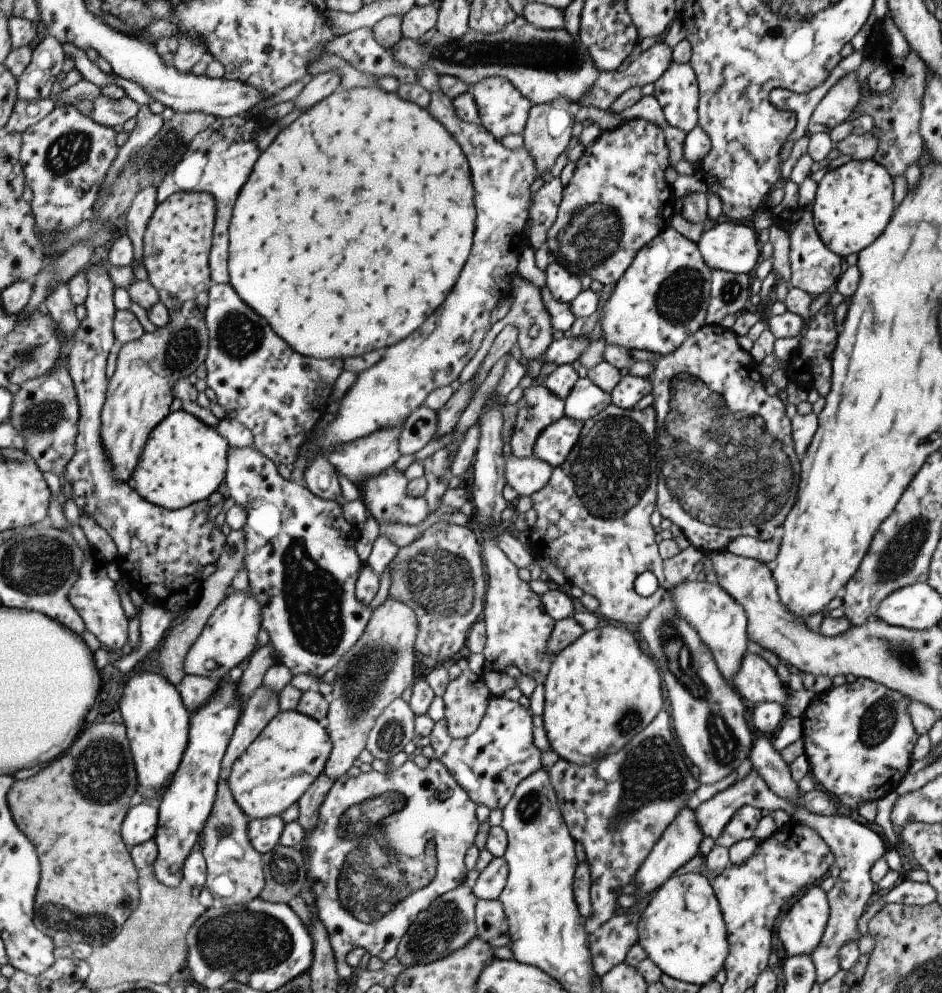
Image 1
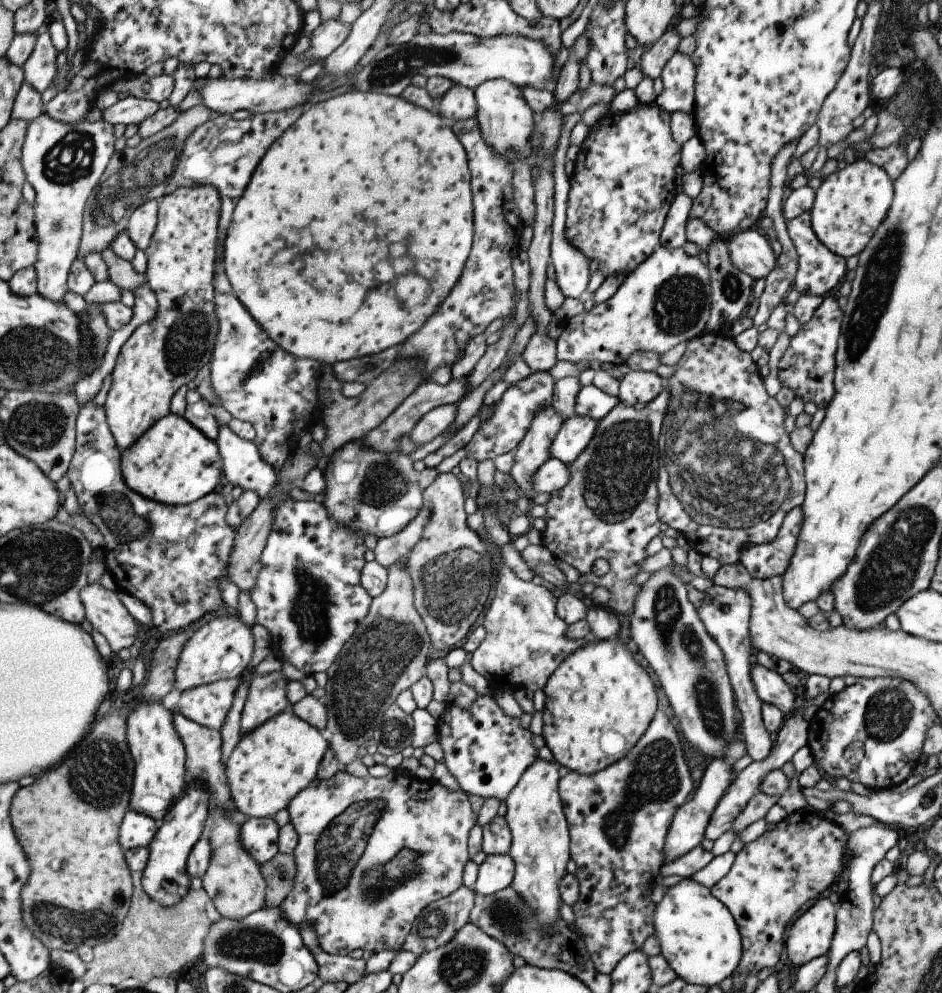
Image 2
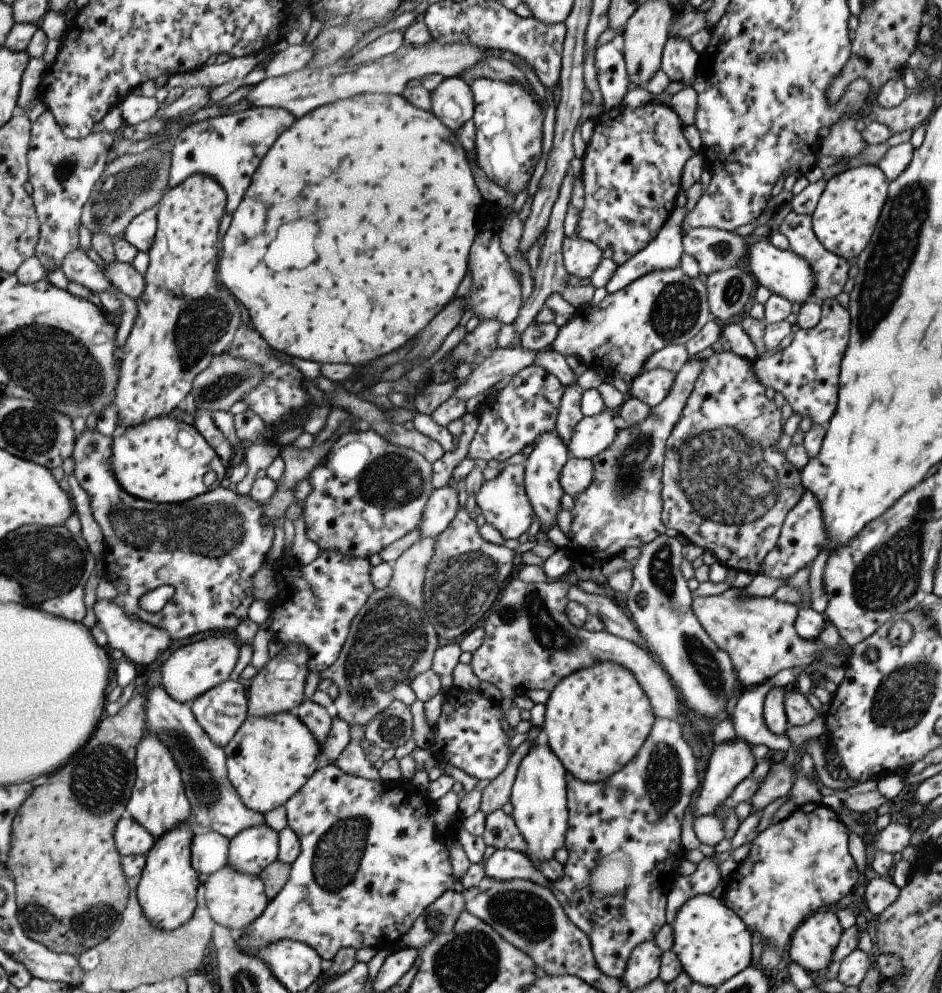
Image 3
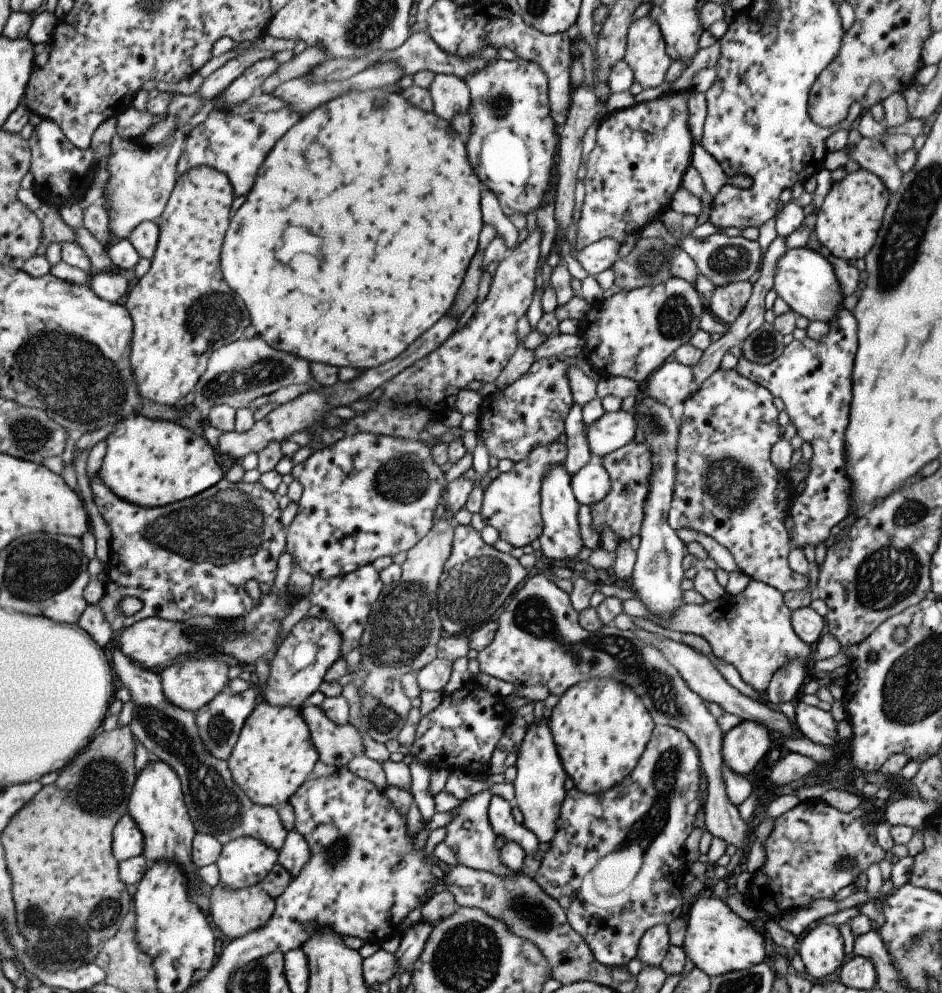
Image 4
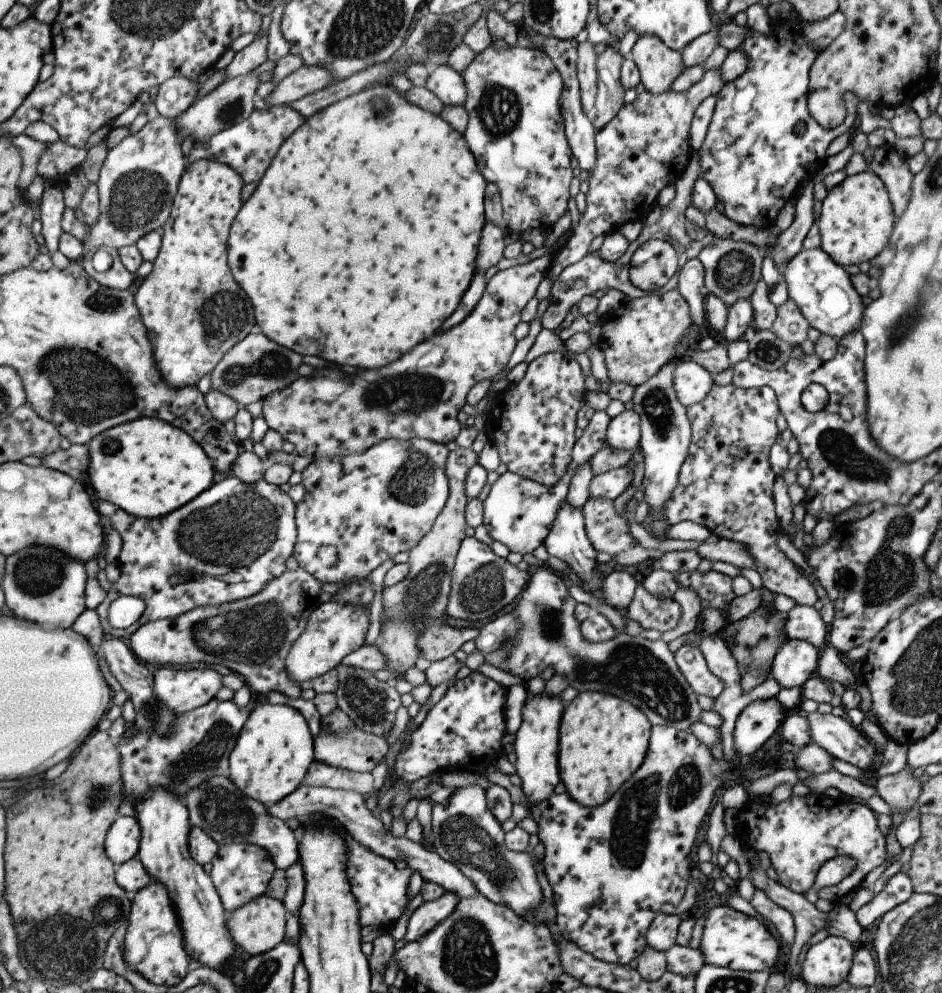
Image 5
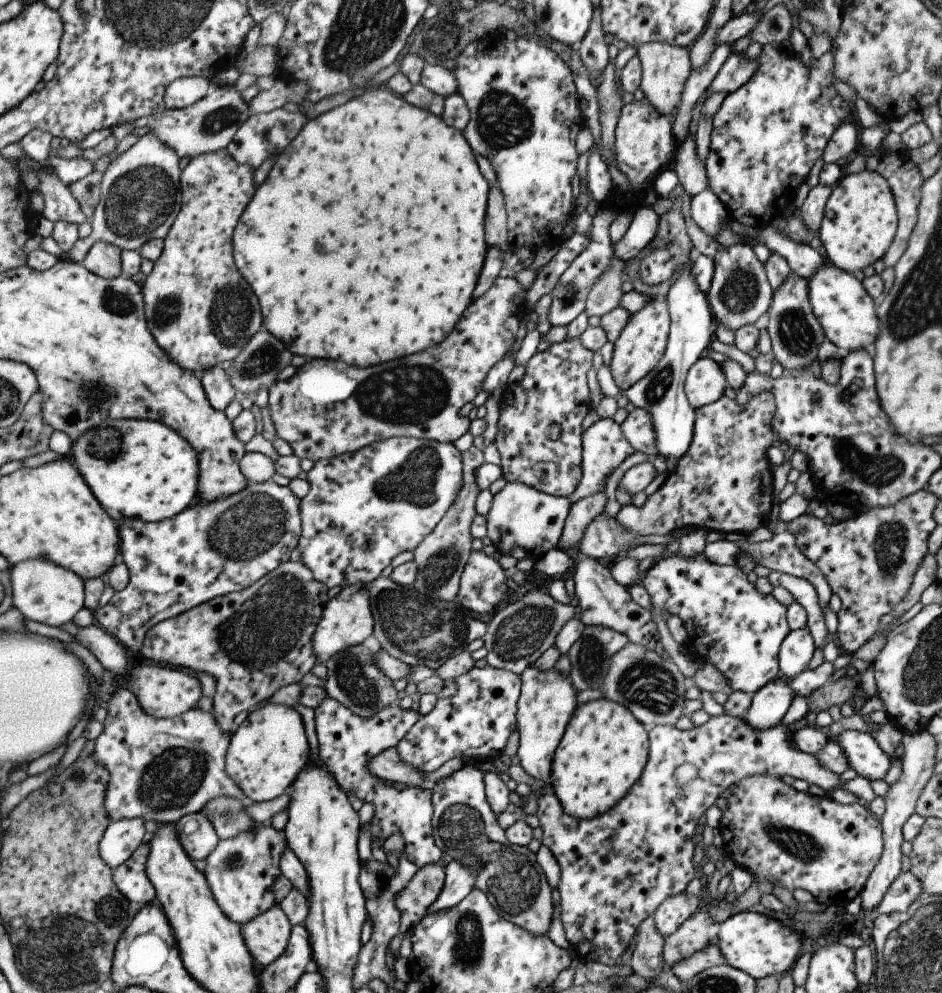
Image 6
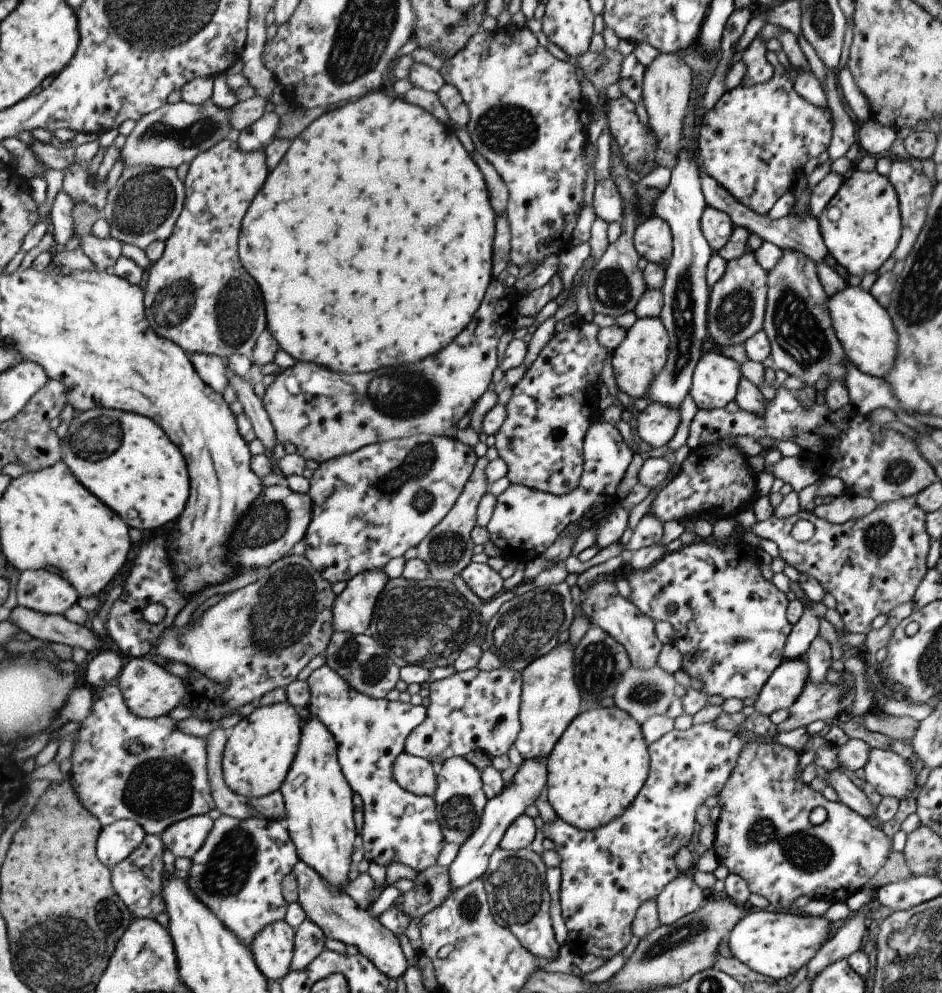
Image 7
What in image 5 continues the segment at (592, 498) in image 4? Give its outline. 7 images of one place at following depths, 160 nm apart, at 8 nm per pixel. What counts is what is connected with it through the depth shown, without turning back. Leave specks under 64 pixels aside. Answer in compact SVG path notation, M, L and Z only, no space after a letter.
M620 467L603 474L593 474L589 480L589 498L603 498L612 501L632 483L629 468Z

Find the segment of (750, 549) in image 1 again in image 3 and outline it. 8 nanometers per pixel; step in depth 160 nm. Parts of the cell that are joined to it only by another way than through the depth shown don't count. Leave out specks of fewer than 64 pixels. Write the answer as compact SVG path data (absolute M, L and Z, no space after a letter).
M805 489L797 504L787 512L775 546L762 559L761 574L774 579L785 579L811 561L826 544L826 532L817 497Z

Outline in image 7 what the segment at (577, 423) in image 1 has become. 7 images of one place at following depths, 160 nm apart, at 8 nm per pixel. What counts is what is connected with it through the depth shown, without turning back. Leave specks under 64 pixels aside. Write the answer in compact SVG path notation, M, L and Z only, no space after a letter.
M652 402L636 414L636 420L635 434L642 441L641 448L659 448L675 434L680 423L680 412Z

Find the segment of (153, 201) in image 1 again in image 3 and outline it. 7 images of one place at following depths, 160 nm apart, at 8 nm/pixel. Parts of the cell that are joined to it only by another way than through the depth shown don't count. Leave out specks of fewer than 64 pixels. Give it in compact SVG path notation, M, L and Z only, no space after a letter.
M154 206L140 215L137 215L126 228L123 236L139 252L149 253L158 231L159 207Z

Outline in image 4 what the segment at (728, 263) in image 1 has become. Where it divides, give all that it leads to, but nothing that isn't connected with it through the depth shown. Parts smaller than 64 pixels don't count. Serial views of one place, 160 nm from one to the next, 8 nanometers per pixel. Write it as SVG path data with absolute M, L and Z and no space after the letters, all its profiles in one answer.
M811 247L787 249L776 262L772 289L777 297L796 315L804 316L808 322L827 323L843 308L841 300L844 296L840 291L832 264L819 252Z

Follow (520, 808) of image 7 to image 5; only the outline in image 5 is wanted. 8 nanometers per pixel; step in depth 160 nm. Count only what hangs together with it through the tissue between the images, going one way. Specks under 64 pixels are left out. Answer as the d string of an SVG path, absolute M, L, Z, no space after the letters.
M445 892L443 896L439 896L433 902L425 902L413 910L409 916L405 935L403 940L407 943L417 942L417 938L421 938L425 932L432 930L453 912L458 902L455 894Z

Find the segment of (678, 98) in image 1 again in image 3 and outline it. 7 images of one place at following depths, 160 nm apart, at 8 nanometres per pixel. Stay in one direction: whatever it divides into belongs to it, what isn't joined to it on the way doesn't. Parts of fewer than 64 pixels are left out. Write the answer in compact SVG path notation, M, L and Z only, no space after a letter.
M668 37L660 58L660 69L670 81L681 81L691 86L699 55L690 47L688 39Z

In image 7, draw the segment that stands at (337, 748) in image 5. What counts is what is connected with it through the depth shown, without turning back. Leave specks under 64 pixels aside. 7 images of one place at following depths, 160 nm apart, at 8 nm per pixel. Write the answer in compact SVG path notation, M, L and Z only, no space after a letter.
M401 752L393 760L391 776L400 788L416 796L433 797L435 792L436 765L420 757Z

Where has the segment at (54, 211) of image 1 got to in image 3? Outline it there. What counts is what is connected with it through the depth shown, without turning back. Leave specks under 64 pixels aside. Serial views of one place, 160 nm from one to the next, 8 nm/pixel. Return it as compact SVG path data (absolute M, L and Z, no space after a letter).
M49 109L32 124L32 148L28 154L29 181L33 186L31 195L42 224L36 255L44 264L47 276L53 269L63 268L65 257L80 247L83 207L91 198L95 182L103 176L108 166L107 154L111 144L113 132L91 133L84 139L67 136Z

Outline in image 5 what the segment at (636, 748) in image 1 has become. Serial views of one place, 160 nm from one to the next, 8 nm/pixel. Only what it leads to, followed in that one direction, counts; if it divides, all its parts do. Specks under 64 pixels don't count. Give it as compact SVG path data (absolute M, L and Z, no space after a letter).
M668 725L653 726L641 766L608 800L593 808L577 804L575 800L570 800L566 793L553 793L547 800L535 806L523 798L520 788L511 785L508 776L500 773L495 764L491 764L483 773L489 782L507 790L512 804L522 804L528 809L537 825L536 836L545 849L541 858L543 873L553 892L555 923L560 936L569 942L573 940L579 950L591 954L597 960L627 965L646 947L644 937L653 918L657 916L655 912L663 904L676 907L680 903L685 884L690 880L692 863L689 862L689 856L697 828L701 818L709 814L715 790L723 785L725 776L733 773L736 778L754 781L785 766L783 761L765 762L759 754L751 758L751 762L744 765L741 760L748 758L742 758L739 754L733 758L733 764L729 764L727 758L715 760L711 756L710 748L701 744L692 733L677 731Z

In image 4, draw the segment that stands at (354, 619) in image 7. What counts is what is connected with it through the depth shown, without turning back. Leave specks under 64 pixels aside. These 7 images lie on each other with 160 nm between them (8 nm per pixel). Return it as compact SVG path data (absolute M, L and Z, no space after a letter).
M303 617L289 630L276 648L267 673L261 700L276 707L299 709L303 700L318 690L329 667L340 657L341 633L325 619Z

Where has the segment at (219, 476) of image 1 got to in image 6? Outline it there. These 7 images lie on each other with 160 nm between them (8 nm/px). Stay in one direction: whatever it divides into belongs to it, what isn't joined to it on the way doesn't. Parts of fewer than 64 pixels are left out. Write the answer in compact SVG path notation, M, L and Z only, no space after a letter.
M109 421L74 442L70 455L97 500L115 520L137 518L145 523L170 520L199 500L195 498L199 480L197 452L163 422Z

